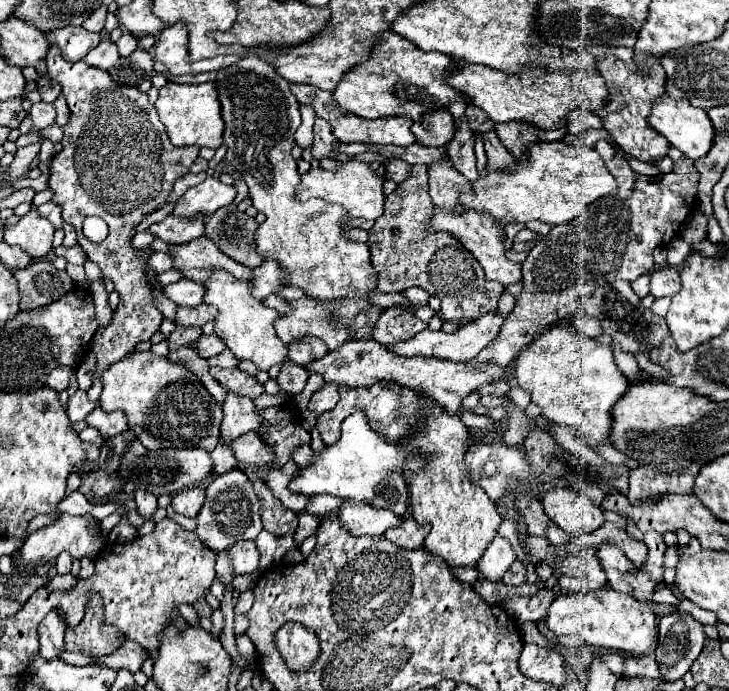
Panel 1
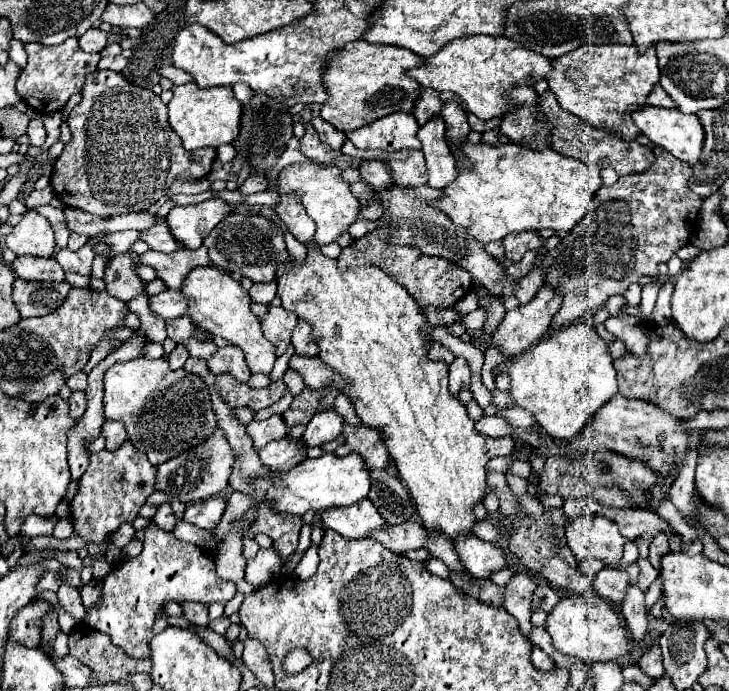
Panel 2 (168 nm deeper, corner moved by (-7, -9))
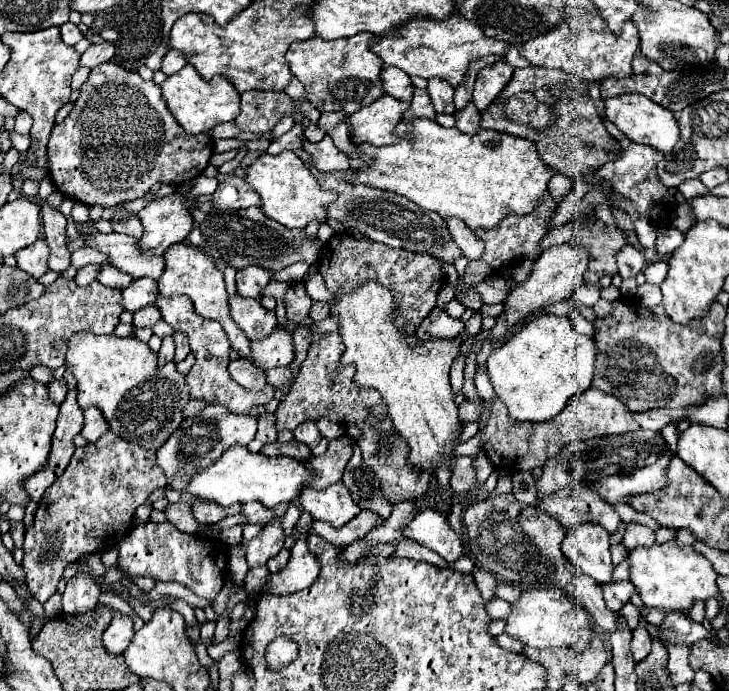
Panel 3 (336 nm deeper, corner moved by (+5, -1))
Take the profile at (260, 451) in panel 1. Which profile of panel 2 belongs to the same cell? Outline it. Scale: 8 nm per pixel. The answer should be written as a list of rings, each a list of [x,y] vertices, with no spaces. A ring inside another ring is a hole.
[[[276,439],[270,441],[266,447],[262,447],[258,451],[260,459],[264,465],[268,465],[272,471],[280,471],[284,473],[286,469],[292,469],[294,465],[298,465],[302,461],[302,457],[306,455],[306,449],[302,451],[296,443],[292,443],[290,439]]]

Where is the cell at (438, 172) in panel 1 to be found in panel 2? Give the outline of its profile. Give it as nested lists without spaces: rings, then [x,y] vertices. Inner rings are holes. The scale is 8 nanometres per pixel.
[[[434,117],[418,131],[422,151],[428,167],[428,185],[432,189],[446,189],[456,179],[456,159],[450,153],[450,147],[444,137],[442,117]]]

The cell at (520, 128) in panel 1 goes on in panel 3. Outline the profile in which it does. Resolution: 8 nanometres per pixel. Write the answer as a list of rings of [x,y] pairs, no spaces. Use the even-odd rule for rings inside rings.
[[[494,63],[478,71],[474,91],[472,91],[472,103],[476,105],[478,111],[484,111],[496,99],[502,87],[506,87],[506,83],[510,81],[512,73],[514,67],[508,63]]]

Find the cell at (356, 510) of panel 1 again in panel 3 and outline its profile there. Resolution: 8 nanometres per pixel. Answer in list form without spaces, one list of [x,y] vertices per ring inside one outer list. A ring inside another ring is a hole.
[[[334,483],[324,491],[308,487],[304,489],[304,493],[300,493],[298,501],[302,509],[312,515],[312,519],[326,521],[332,527],[342,527],[360,513],[360,507],[352,501],[350,491],[340,483]]]

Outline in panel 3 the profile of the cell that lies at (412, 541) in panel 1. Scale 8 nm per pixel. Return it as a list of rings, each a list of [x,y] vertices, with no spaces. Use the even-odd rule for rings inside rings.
[[[360,511],[352,521],[348,521],[344,527],[340,529],[334,529],[332,525],[328,523],[322,523],[322,521],[316,521],[312,525],[312,531],[310,533],[316,533],[316,535],[322,535],[326,541],[330,541],[332,545],[350,545],[358,539],[362,539],[368,531],[372,531],[374,527],[380,525],[380,517],[372,511]]]

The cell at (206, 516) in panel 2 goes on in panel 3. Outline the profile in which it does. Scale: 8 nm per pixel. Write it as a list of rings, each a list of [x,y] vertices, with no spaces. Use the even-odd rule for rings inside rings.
[[[196,501],[192,505],[192,511],[194,511],[194,517],[200,521],[200,523],[206,523],[206,525],[214,525],[218,523],[220,519],[224,517],[230,517],[230,515],[236,515],[242,511],[242,505],[230,505],[228,509],[216,505],[214,501]]]

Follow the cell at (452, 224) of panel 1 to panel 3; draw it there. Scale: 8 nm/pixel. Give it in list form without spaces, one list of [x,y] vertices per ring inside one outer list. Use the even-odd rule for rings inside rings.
[[[334,171],[334,173],[318,175],[322,189],[338,193],[336,201],[332,201],[332,205],[328,205],[328,213],[326,213],[328,219],[336,219],[346,229],[350,229],[354,233],[362,233],[364,237],[368,237],[376,243],[384,243],[388,247],[400,247],[400,249],[414,251],[414,253],[426,253],[432,257],[440,257],[448,263],[454,263],[454,259],[462,255],[460,249],[456,247],[456,243],[452,241],[448,227],[440,215],[424,213],[424,209],[420,209],[412,201],[406,201],[406,197],[398,197],[396,193],[352,183],[346,179],[348,175],[352,175],[352,173]]]

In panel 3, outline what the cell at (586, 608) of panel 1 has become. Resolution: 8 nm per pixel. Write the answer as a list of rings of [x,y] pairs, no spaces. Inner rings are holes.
[[[528,589],[522,591],[518,601],[512,603],[510,613],[506,615],[506,633],[516,637],[528,647],[546,649],[546,647],[574,647],[576,651],[584,651],[588,647],[590,631],[590,617],[584,609],[576,607],[570,597],[558,589]]]

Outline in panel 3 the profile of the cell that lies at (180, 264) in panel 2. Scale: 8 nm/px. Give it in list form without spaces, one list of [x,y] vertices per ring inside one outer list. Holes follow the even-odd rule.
[[[88,229],[82,233],[84,247],[92,247],[104,255],[108,255],[110,265],[132,275],[134,279],[140,277],[152,277],[158,279],[164,271],[164,257],[156,257],[150,251],[142,251],[134,237],[120,235],[120,233],[108,233],[102,235],[94,229]]]

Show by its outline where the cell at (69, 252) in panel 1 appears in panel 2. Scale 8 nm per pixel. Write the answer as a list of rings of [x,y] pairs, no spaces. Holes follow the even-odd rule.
[[[86,243],[78,251],[60,249],[56,253],[56,261],[62,265],[65,273],[90,275],[90,271],[92,271],[92,259],[94,259],[94,251],[92,251],[92,245],[90,243]]]

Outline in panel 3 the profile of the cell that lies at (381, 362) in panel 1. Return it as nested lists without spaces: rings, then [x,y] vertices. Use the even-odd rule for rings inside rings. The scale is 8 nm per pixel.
[[[276,327],[274,333],[268,335],[264,341],[250,341],[248,359],[264,371],[288,365],[294,359],[292,333],[282,327]]]

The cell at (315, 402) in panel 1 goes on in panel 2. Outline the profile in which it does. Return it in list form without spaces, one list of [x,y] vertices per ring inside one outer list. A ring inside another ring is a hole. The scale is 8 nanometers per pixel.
[[[334,409],[318,411],[306,425],[304,441],[308,445],[322,445],[324,441],[332,441],[340,435],[342,423],[344,423],[342,415],[338,415]]]

